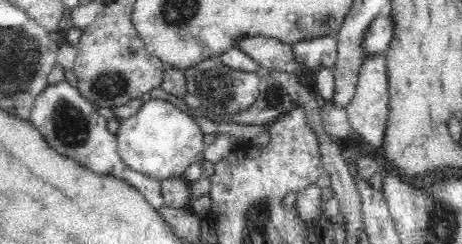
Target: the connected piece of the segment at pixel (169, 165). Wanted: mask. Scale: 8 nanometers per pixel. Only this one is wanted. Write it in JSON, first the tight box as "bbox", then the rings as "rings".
{"bbox":[116,99,206,182],"rings":[[[163,99],[146,101],[136,115],[118,121],[120,127],[116,137],[121,160],[127,168],[157,179],[158,182],[173,177],[181,178],[187,167],[200,161],[200,155],[206,146],[204,133],[197,121]]]}

